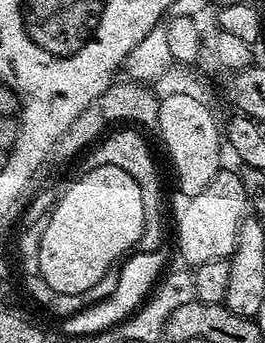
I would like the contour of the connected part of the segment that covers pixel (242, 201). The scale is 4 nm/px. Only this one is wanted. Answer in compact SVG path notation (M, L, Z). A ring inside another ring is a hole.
M223 167L200 191L200 195L189 198L185 202L186 210L178 217L178 253L185 264L197 267L213 261L224 261L234 254L238 242L238 235L242 232L244 218L248 213L248 202L244 183L240 175L233 168Z

